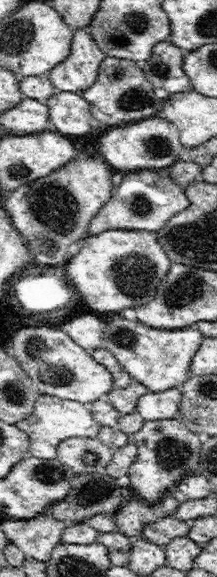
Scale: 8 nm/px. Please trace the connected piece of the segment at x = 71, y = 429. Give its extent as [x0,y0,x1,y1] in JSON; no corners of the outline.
[16,394,102,459]

